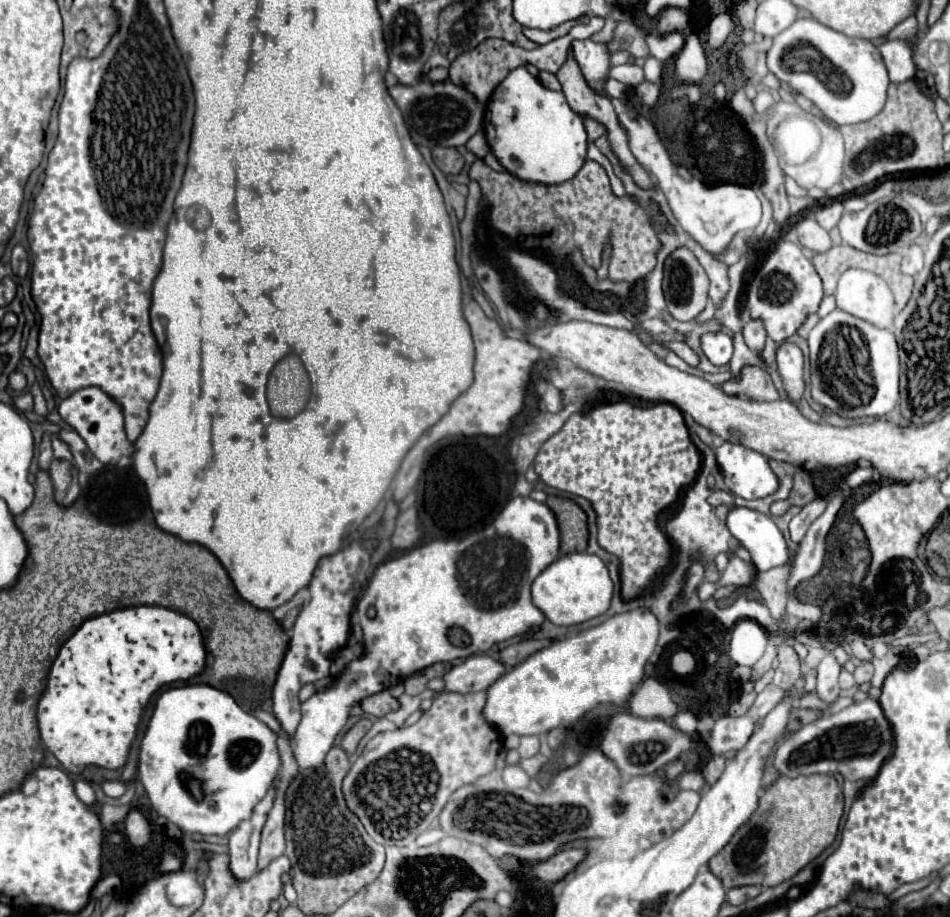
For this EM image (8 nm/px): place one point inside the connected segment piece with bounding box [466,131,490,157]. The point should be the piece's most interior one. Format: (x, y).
(479, 146)

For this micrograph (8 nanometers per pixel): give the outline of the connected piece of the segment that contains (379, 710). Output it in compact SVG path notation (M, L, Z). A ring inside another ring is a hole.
M380 691L376 695L370 695L366 699L360 701L360 707L364 709L364 713L374 715L374 717L384 717L388 711L398 709L398 701L388 693L388 691Z

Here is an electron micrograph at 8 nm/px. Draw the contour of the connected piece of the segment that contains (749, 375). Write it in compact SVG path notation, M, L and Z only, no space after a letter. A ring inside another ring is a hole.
M756 365L742 367L740 375L726 381L722 385L722 389L726 393L736 393L736 395L744 393L756 401L772 401L772 399L780 397L770 375L762 367L756 367Z

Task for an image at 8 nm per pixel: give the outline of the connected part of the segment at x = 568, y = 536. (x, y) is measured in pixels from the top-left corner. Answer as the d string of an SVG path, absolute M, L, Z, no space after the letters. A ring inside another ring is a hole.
M548 497L546 505L556 517L560 529L560 553L584 551L588 545L588 525L584 511L570 499Z

